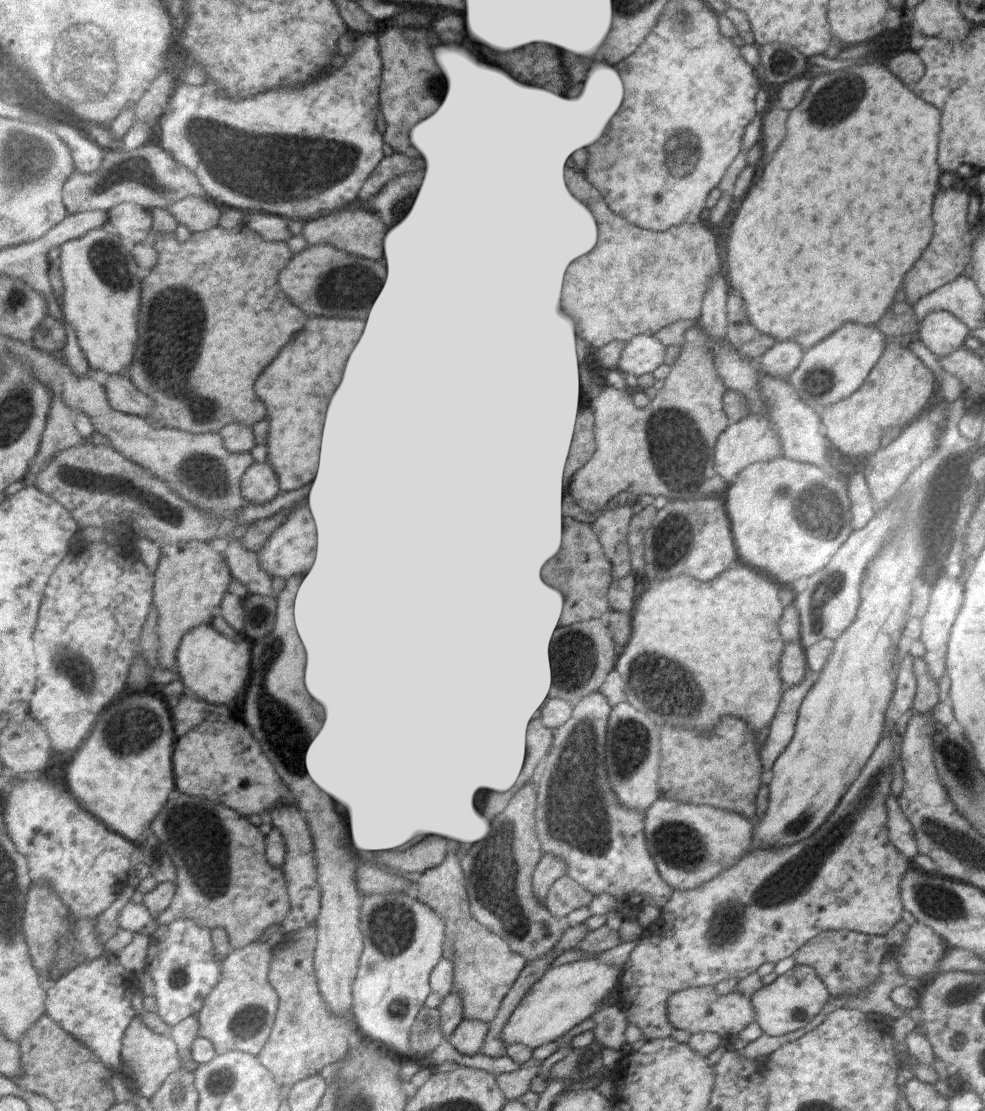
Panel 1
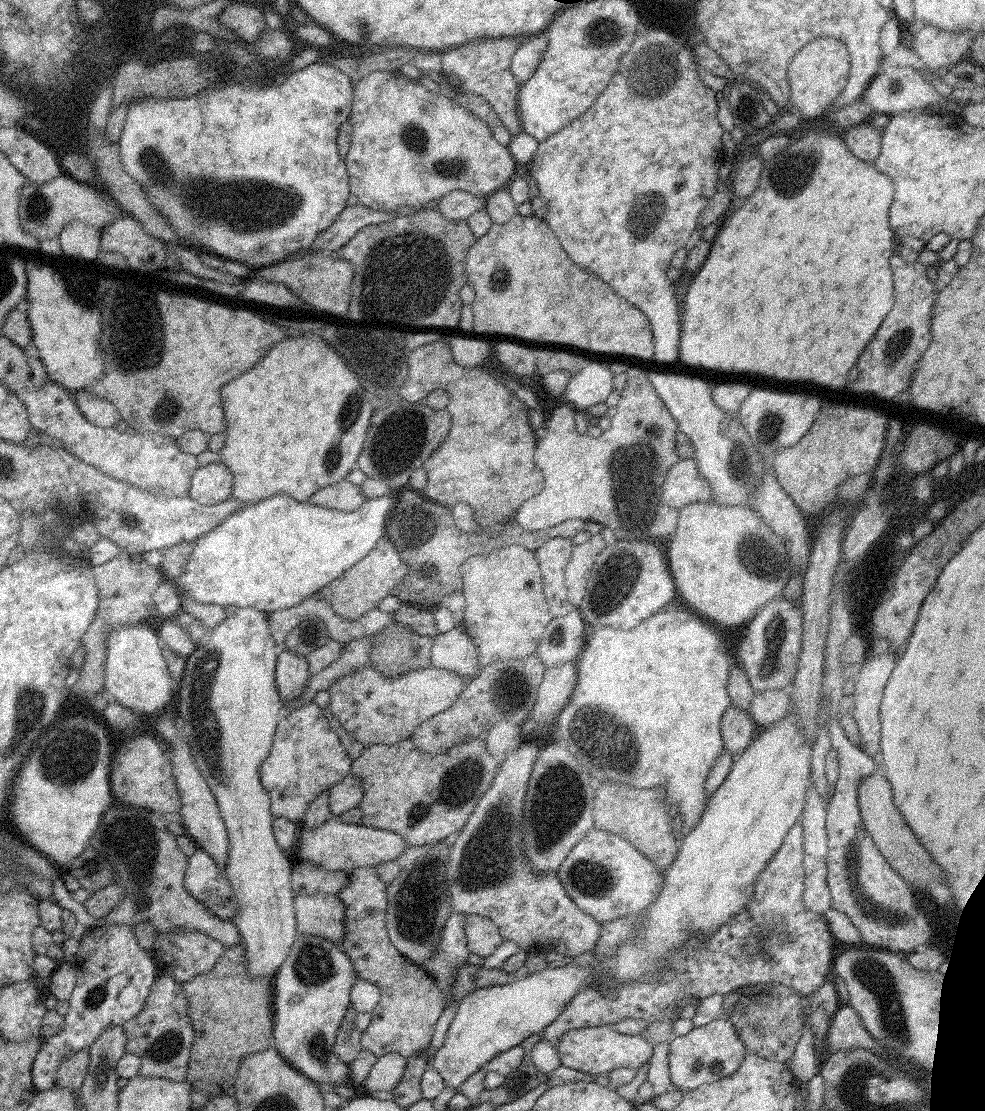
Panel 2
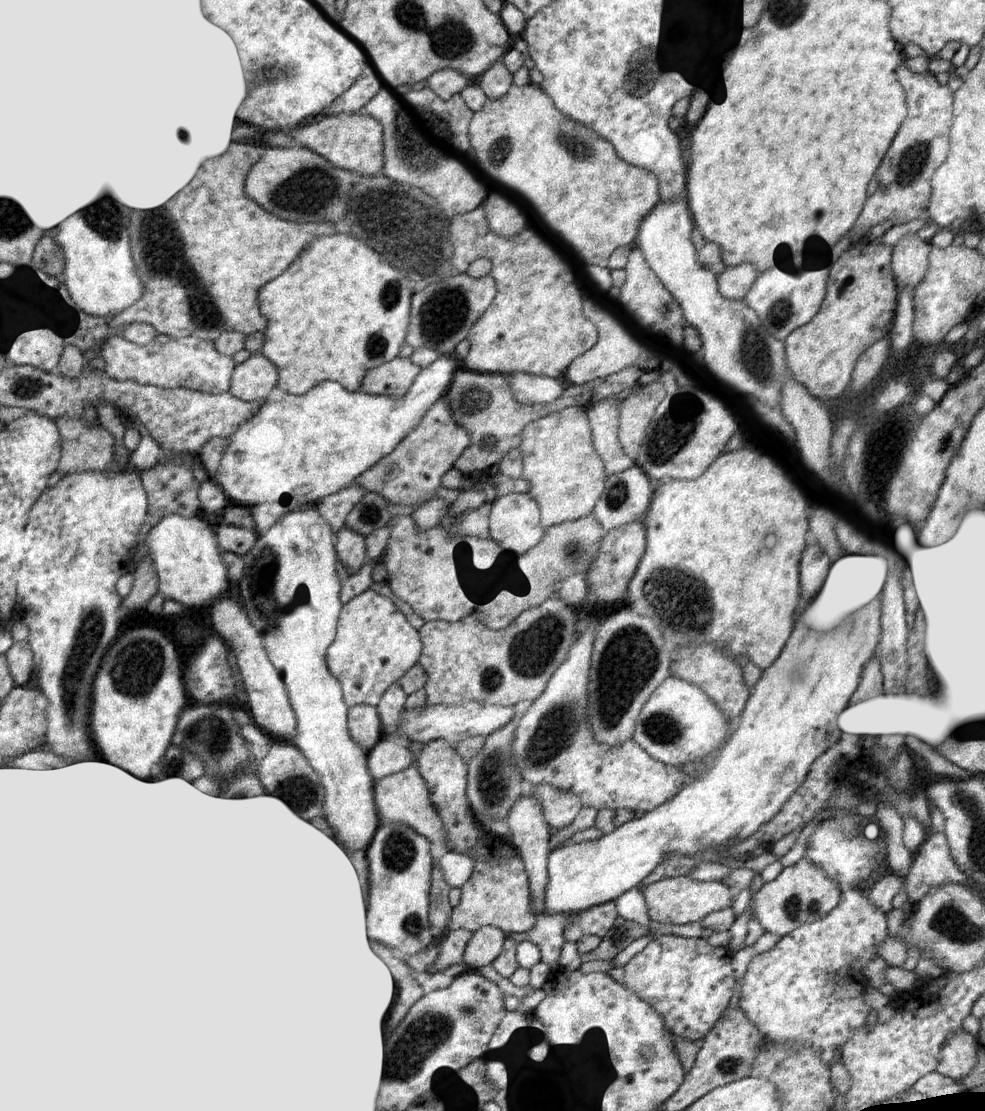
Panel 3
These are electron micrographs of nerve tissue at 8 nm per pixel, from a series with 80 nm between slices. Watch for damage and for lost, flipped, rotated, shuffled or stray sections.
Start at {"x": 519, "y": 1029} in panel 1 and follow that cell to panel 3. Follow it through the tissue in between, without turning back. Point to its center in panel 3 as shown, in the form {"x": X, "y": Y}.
{"x": 760, "y": 767}

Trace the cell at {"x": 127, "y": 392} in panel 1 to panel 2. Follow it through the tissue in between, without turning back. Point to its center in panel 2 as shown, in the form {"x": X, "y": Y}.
{"x": 106, "y": 416}

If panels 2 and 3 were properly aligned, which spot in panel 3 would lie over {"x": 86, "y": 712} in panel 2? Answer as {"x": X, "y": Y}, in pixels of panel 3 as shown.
{"x": 146, "y": 615}

